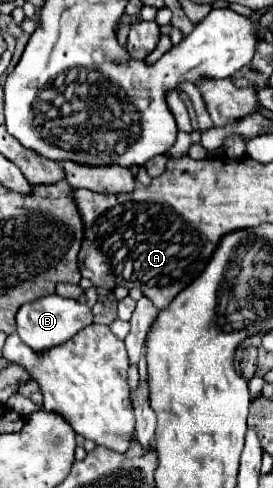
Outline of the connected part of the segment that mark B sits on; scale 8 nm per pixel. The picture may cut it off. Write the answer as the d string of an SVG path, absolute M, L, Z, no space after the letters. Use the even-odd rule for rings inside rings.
M49 295L31 303L25 303L17 313L17 333L25 345L29 345L33 351L43 351L55 345L61 345L75 337L83 327L93 323L91 307L85 303L79 303L75 299L65 299L59 295Z

